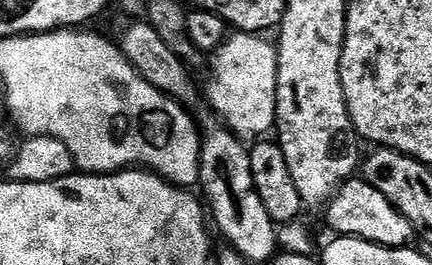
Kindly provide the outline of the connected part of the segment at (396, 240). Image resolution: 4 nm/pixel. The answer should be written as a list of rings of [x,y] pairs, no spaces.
[[[354,176],[329,199],[324,211],[329,226],[337,236],[346,238],[362,238],[368,242],[378,242],[380,246],[395,246],[405,248],[415,235],[415,227],[379,192],[370,182]]]

